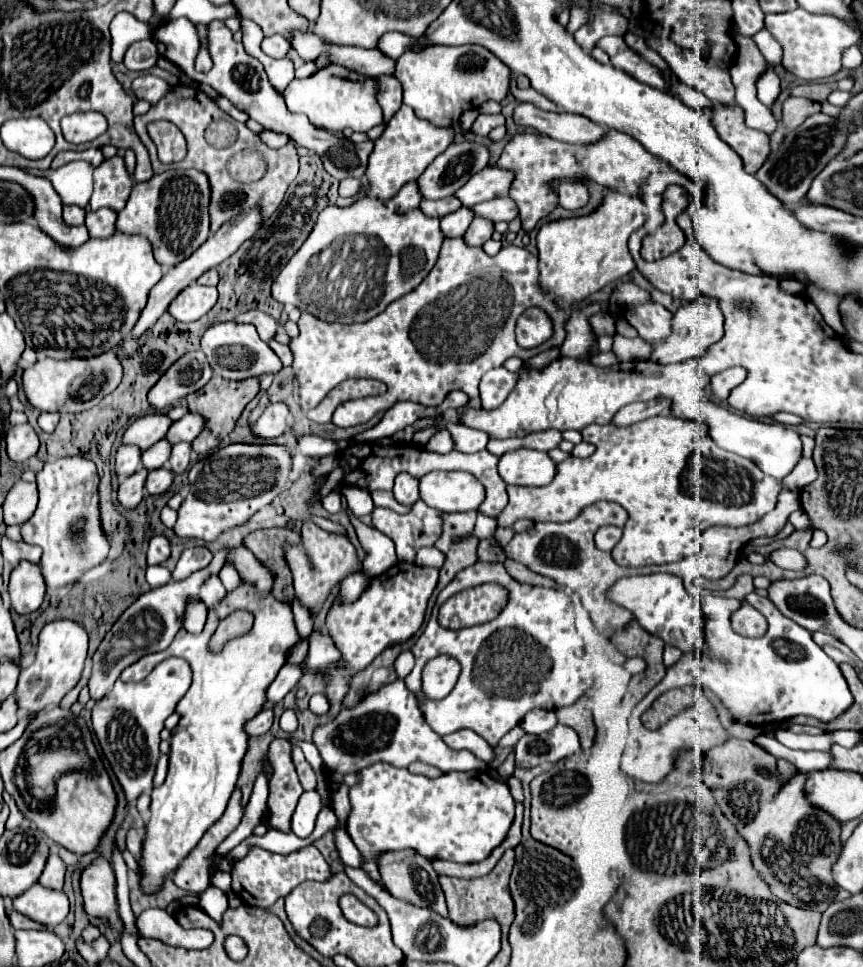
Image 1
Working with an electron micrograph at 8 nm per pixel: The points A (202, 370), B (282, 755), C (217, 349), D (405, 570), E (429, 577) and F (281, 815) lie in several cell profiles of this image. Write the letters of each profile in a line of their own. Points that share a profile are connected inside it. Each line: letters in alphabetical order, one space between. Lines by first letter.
A
B F
C
D E

